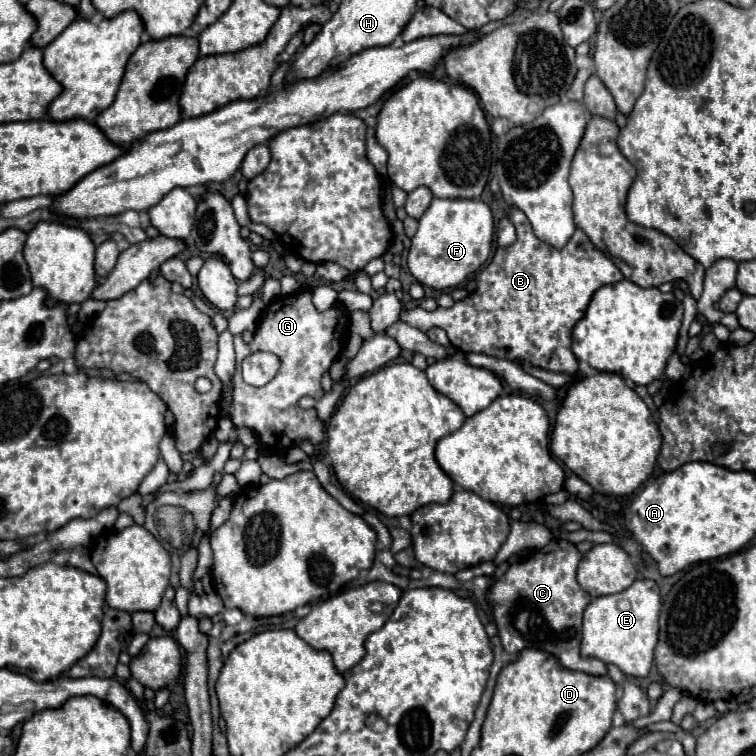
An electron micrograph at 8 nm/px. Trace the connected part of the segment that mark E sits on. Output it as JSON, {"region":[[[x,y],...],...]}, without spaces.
{"region":[[[650,579],[634,581],[632,587],[622,593],[592,599],[582,619],[580,655],[612,663],[628,677],[646,677],[652,669],[654,647],[658,642],[660,605],[658,585]]]}

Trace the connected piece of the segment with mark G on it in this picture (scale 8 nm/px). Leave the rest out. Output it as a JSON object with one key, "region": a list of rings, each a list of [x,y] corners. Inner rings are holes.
{"region":[[[302,289],[294,295],[282,295],[274,299],[260,321],[250,343],[244,343],[240,335],[234,337],[236,349],[236,373],[232,377],[234,383],[234,399],[232,399],[232,423],[234,427],[248,427],[256,433],[258,441],[264,445],[266,453],[282,455],[288,449],[300,445],[302,441],[310,441],[318,445],[324,439],[324,421],[316,417],[316,409],[302,409],[298,401],[304,395],[320,399],[322,391],[322,375],[330,369],[336,355],[342,351],[344,337],[350,335],[350,319],[348,313],[336,305],[326,311],[318,311],[312,303],[312,289]],[[254,351],[270,351],[278,355],[280,369],[276,377],[264,387],[252,387],[242,381],[240,363],[246,355]]]}

